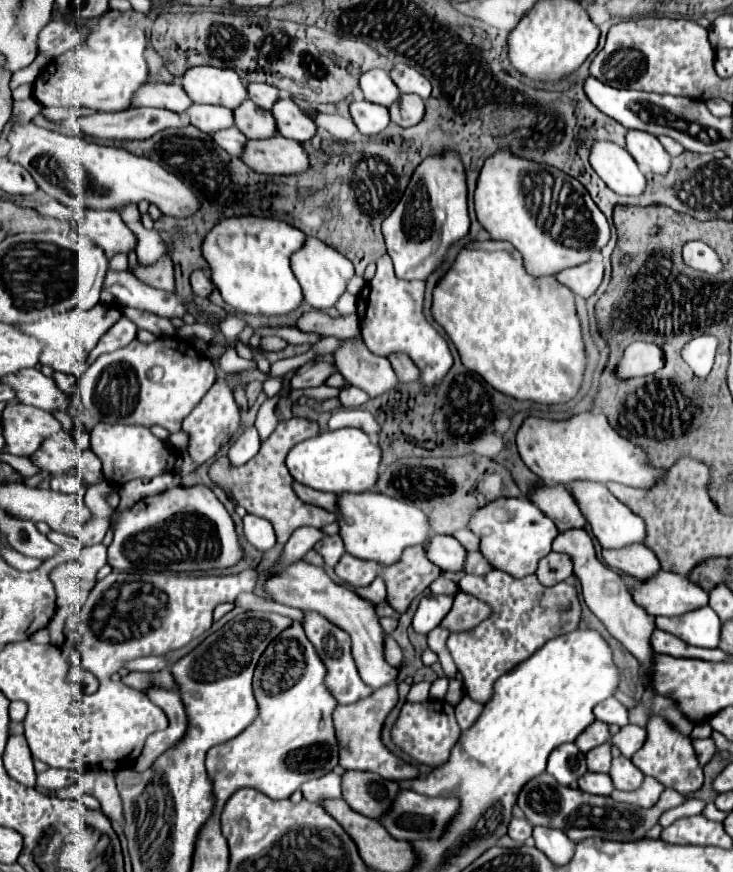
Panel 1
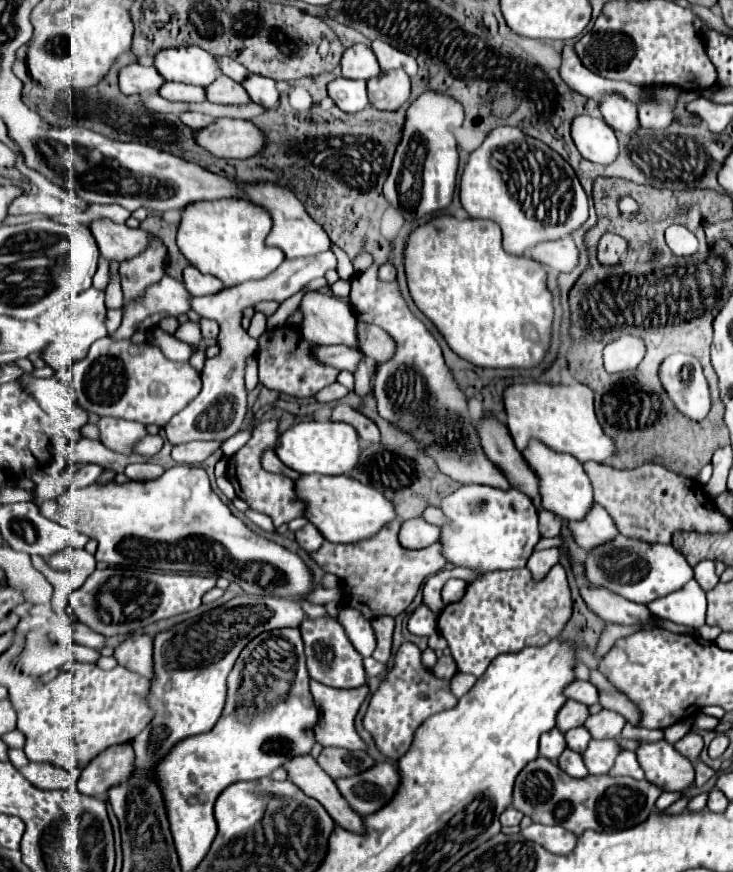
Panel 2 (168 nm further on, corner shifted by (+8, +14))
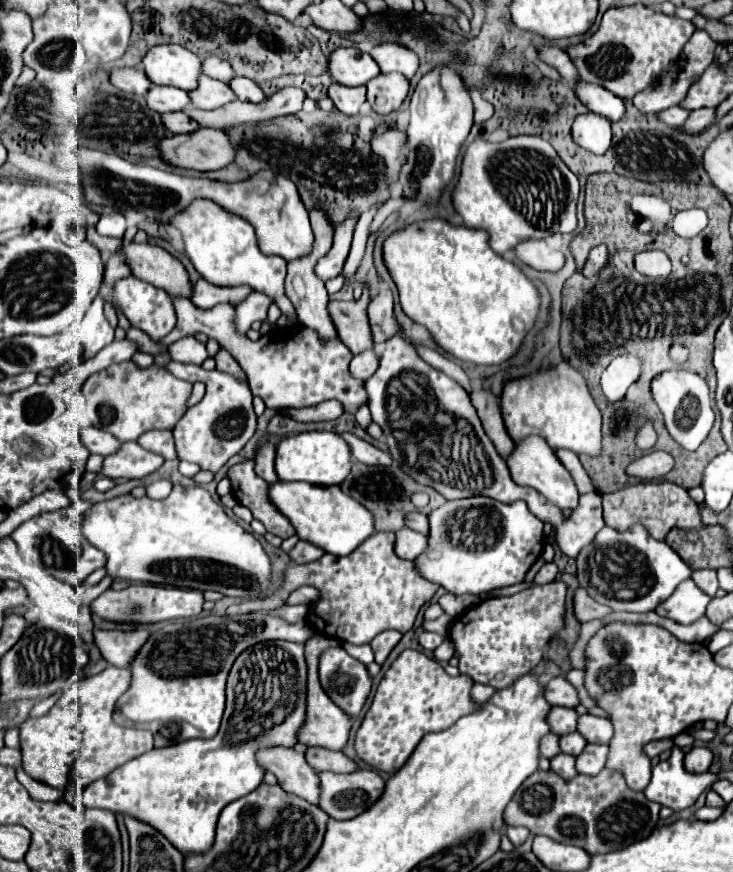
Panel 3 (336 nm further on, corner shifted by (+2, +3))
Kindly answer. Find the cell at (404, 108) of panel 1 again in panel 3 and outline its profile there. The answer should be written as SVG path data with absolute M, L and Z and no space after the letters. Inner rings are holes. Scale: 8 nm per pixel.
M398 72L392 74L380 74L368 82L368 102L374 112L378 114L390 114L398 110L408 96L410 84L404 76Z

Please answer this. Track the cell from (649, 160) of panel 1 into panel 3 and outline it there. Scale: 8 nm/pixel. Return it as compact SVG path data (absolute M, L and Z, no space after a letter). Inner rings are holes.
M580 80L580 84L576 84L576 94L590 112L608 118L610 122L620 122L624 118L624 114L626 114L624 100L614 96L606 88L596 88L596 84L594 86L584 84Z

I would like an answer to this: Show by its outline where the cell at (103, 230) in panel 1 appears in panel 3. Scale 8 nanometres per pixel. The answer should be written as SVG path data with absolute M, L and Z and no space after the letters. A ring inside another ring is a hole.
M124 242L122 254L136 278L166 290L170 296L192 294L186 268L180 264L180 260L176 260L164 248L152 246L152 244Z

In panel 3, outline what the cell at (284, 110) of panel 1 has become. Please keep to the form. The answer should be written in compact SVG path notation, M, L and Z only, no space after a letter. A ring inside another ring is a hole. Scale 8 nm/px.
M234 78L230 82L230 88L236 92L236 96L244 102L264 102L266 94L262 92L262 88L248 78Z

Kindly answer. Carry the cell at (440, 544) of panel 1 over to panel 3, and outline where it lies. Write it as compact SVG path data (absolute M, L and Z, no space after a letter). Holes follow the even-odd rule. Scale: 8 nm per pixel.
M402 528L400 532L396 532L396 538L396 554L404 560L416 560L428 548L428 536L410 528Z

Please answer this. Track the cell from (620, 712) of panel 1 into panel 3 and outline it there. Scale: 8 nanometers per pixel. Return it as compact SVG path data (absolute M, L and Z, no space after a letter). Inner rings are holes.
M564 676L550 680L546 684L544 696L552 706L566 706L566 708L580 706L580 698L576 694L576 688L568 680L564 680Z

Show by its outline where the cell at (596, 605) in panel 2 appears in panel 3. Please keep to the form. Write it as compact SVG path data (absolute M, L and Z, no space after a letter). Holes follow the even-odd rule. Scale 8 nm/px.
M578 588L576 594L574 594L574 612L576 612L576 618L580 622L588 622L588 620L604 618L604 616L612 614L614 610L612 608L606 608L600 602L596 602L594 598L588 596L588 592L584 592L582 588Z

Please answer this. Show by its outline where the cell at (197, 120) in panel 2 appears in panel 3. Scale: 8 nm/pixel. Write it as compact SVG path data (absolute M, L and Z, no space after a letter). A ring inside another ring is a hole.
M170 112L170 114L162 114L164 126L172 132L172 134L190 134L196 132L200 126L196 124L196 120L188 118L184 112Z

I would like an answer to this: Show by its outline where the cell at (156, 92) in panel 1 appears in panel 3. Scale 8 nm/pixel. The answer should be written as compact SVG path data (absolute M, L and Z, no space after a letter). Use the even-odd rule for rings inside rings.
M118 68L110 72L110 80L112 84L126 92L126 94L138 94L138 96L146 96L148 90L152 88L152 82L148 80L144 70L134 70L134 68Z

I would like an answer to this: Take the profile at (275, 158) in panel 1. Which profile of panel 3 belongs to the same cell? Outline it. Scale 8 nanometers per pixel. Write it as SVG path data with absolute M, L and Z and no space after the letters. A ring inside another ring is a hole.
M200 128L192 134L176 134L160 142L162 158L180 168L200 172L226 168L236 160L236 148L224 130Z

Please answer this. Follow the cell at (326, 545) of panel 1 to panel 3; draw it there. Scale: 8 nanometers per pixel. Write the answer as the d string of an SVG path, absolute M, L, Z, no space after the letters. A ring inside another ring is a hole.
M300 540L288 554L290 554L294 564L306 564L306 562L314 562L314 560L322 558L324 552L318 546L314 546L314 544L306 542L306 540Z

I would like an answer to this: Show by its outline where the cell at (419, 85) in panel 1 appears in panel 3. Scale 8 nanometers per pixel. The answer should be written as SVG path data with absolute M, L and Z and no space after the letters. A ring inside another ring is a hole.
M380 44L380 46L374 46L370 50L370 56L376 60L376 64L380 66L382 74L400 72L408 80L412 80L412 76L418 70L416 54L414 52L408 52L408 48L396 46L396 44Z

